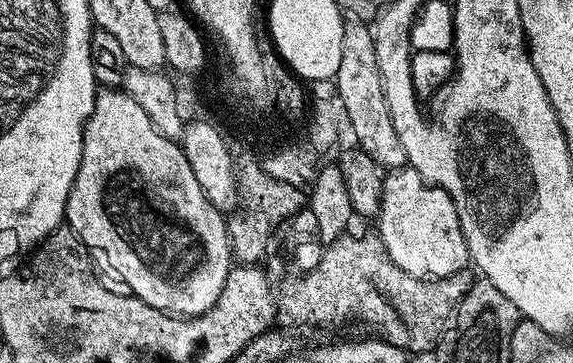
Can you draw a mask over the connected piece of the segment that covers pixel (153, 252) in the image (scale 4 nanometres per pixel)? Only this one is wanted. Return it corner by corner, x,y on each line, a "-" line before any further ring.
106,88
95,94
92,113
84,124
82,156
69,188
64,219
81,245
101,252
108,263
105,265
119,274
125,289
146,306
187,318
200,316
216,305
230,267
230,246
221,209
204,197
179,143
161,136
138,102
123,90

